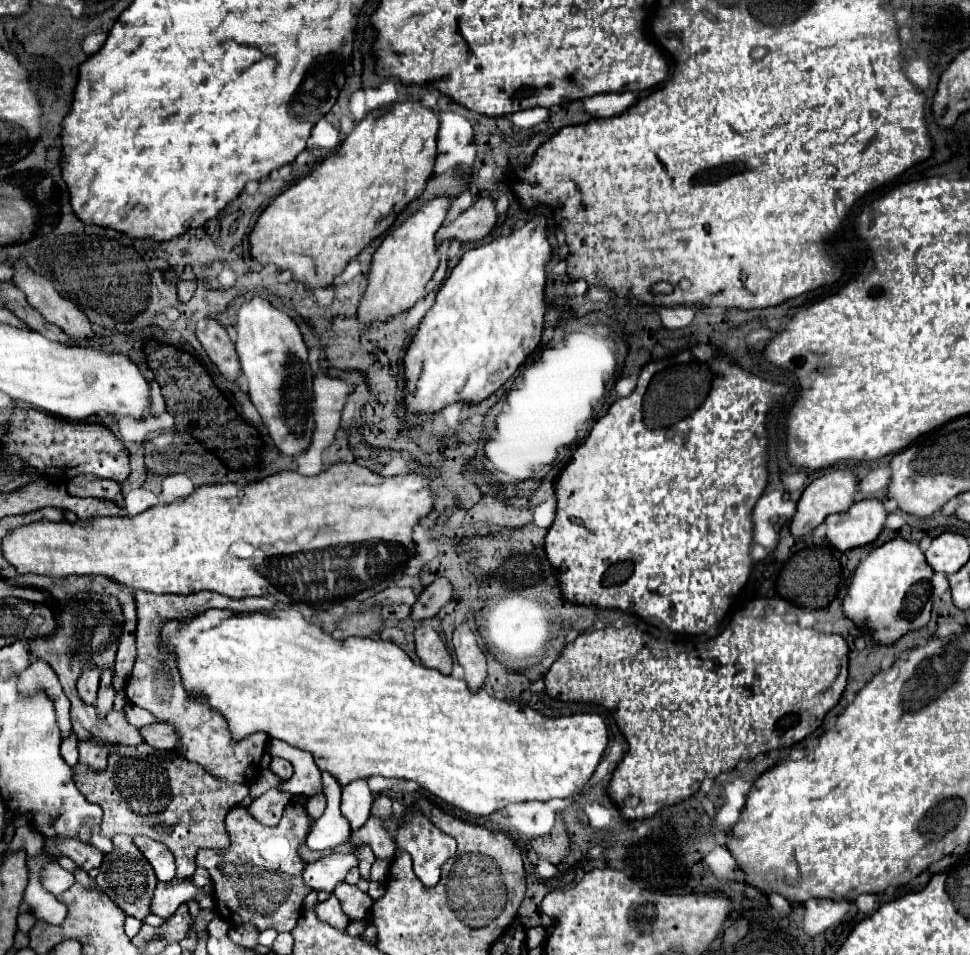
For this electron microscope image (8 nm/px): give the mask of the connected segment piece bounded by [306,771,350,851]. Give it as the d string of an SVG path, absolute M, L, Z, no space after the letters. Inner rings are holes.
M321 772L323 793L328 799L324 815L314 821L314 827L306 839L308 847L314 851L322 851L326 847L334 847L338 843L344 843L350 835L350 823L340 813L340 799L342 788L328 772Z

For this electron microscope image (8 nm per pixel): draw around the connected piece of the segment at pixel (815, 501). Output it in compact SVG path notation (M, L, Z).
M836 469L830 471L818 479L814 479L802 493L798 507L796 507L796 515L790 521L790 533L794 537L802 537L808 535L814 527L818 527L830 513L842 513L848 511L850 505L854 503L854 493L856 493L856 485L858 479L850 469Z

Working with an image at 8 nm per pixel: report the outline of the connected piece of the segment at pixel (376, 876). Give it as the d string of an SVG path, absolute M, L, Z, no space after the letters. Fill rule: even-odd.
M376 859L374 865L372 865L372 879L370 881L380 881L380 879L386 879L388 875L388 869L390 869L390 861L392 859Z

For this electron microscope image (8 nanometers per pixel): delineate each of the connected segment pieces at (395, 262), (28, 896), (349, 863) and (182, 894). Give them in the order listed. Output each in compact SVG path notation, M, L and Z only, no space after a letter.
M436 197L412 213L400 227L396 227L372 255L368 273L368 287L358 305L358 319L362 323L390 321L392 317L412 309L422 297L434 291L446 277L446 261L450 241L436 245L434 235L440 229L450 207L450 199Z
M40 851L34 857L28 857L28 873L30 873L30 881L24 893L24 901L30 905L30 911L36 915L36 919L48 921L52 925L60 925L66 917L66 907L54 897L48 895L48 891L44 891L42 883L40 883L40 863L44 863L44 859L54 859L58 861L60 855L50 855L48 851Z
M332 853L330 857L318 859L316 863L308 863L304 867L304 885L312 891L332 893L338 883L346 877L346 873L358 865L358 859L352 855Z
M190 879L188 881L170 881L170 883L158 883L152 903L150 903L150 913L168 919L170 915L174 915L174 911L182 905L188 903L192 897L198 899L200 907L214 907L212 897L204 895L200 887L196 887Z

